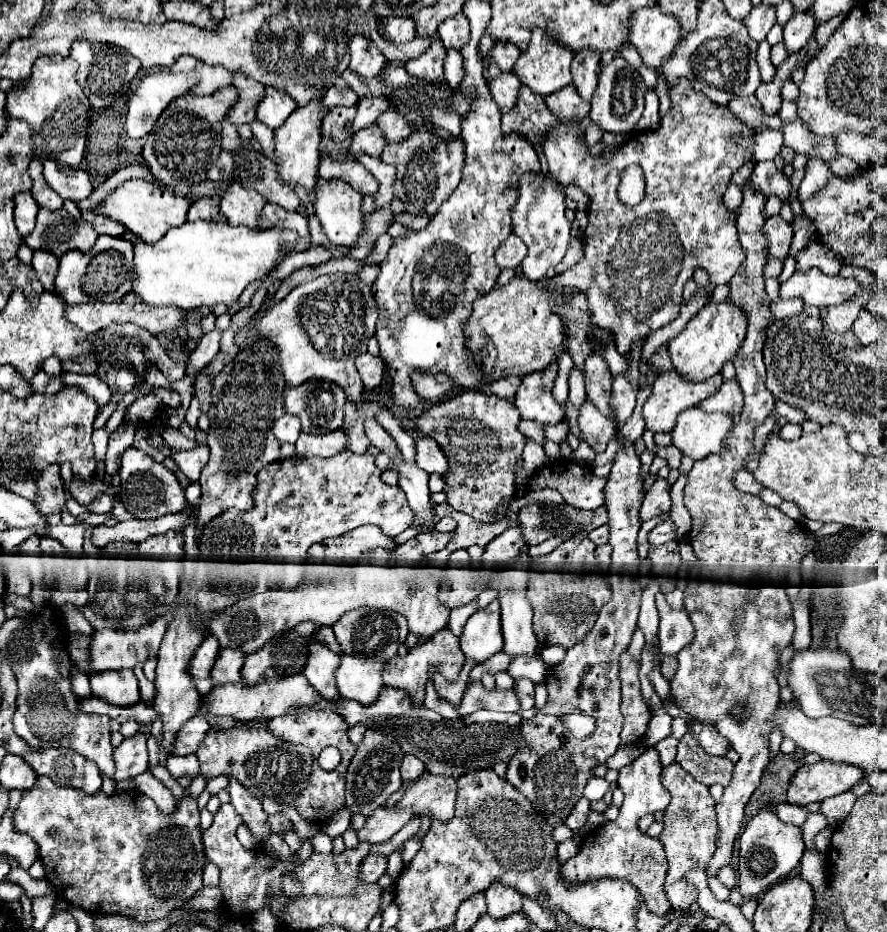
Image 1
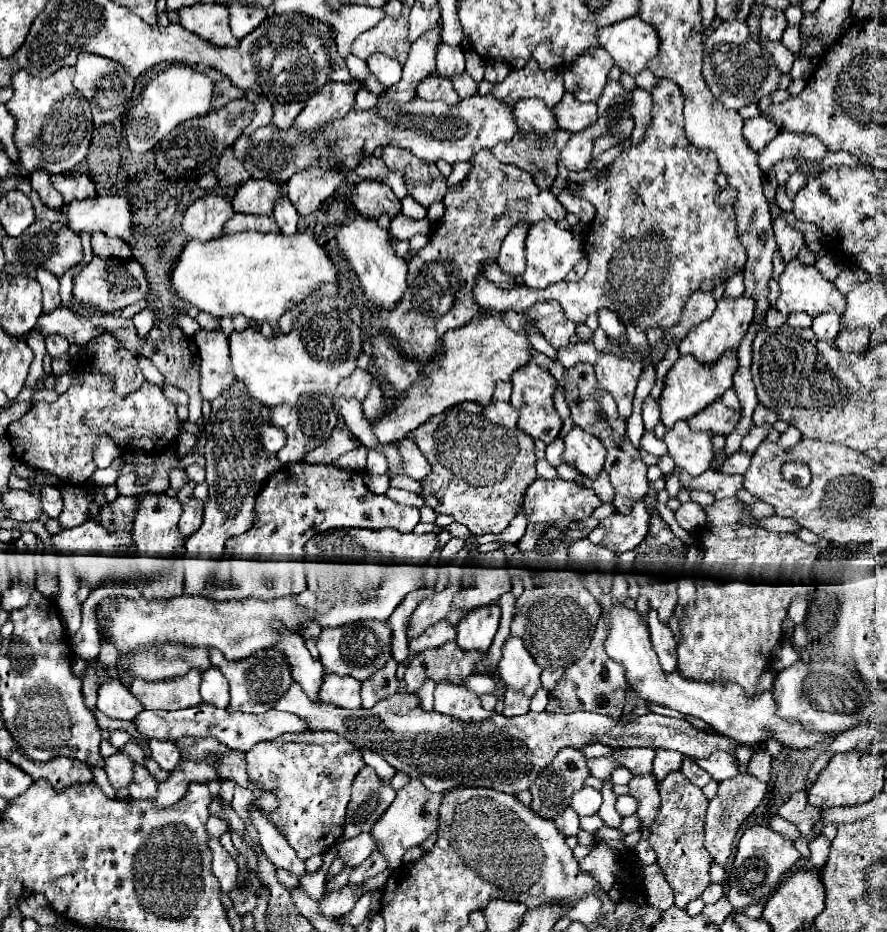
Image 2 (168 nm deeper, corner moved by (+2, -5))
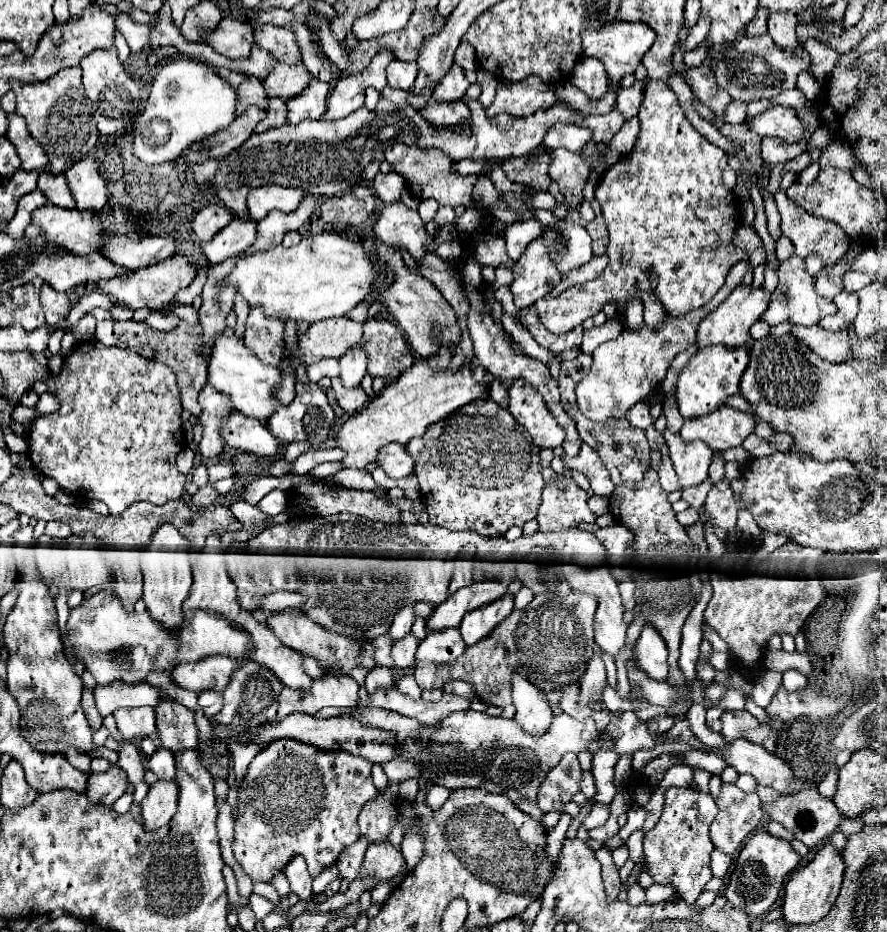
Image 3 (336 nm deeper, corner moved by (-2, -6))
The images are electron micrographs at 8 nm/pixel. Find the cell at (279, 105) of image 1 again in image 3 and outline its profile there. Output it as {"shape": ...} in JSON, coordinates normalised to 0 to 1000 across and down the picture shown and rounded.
{"shape":[[[352,83],[340,100],[322,108],[325,132],[336,134],[343,128],[361,128],[370,117],[368,106],[370,106],[370,89]]]}

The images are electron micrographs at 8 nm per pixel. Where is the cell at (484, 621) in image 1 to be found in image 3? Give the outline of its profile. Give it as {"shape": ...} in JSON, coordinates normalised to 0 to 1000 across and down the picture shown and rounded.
{"shape":[[[570,636],[561,645],[555,645],[548,651],[541,651],[532,658],[525,658],[523,666],[519,671],[521,686],[525,688],[525,692],[539,690],[541,686],[550,683],[555,679],[555,675],[564,666],[568,666],[577,656],[579,656],[579,641],[575,636]]]}

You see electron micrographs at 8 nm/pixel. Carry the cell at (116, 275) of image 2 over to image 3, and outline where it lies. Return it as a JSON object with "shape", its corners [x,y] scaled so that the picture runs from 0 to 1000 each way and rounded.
{"shape":[[[201,274],[201,276],[194,276],[189,280],[183,280],[180,284],[147,291],[144,297],[133,297],[131,302],[113,302],[113,310],[147,332],[158,332],[158,329],[183,332],[196,321],[196,317],[203,310],[210,310],[219,302],[219,297],[221,297],[221,284],[214,282],[212,276]]]}

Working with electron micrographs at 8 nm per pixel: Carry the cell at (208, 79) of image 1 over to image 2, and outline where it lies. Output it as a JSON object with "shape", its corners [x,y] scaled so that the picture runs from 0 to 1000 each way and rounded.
{"shape":[[[250,82],[248,86],[241,88],[241,105],[239,105],[241,116],[250,116],[255,109],[259,109],[264,105],[273,105],[273,103],[275,103],[275,97],[266,94],[255,82]]]}

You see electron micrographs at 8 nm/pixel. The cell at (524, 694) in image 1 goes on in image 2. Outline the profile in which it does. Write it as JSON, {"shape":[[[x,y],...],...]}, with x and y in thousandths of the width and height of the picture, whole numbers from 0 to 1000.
{"shape":[[[573,738],[568,745],[568,768],[584,768],[595,766],[598,764],[598,751],[595,747],[591,747],[589,742]]]}

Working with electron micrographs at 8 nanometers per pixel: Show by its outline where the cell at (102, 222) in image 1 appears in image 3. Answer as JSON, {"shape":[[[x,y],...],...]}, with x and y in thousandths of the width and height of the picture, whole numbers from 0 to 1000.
{"shape":[[[140,252],[124,254],[124,261],[120,263],[120,276],[133,284],[144,286],[147,291],[158,286],[176,284],[189,276],[196,276],[198,261],[194,254],[162,254],[158,259],[144,259]]]}

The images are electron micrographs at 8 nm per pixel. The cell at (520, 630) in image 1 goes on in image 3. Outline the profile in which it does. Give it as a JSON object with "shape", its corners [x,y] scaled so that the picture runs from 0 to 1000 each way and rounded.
{"shape":[[[579,724],[577,729],[577,754],[582,759],[579,771],[591,786],[609,791],[620,782],[622,761],[618,759],[613,744],[609,744],[586,724]]]}

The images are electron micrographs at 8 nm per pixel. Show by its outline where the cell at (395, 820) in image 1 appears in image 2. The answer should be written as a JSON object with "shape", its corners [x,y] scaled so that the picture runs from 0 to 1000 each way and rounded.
{"shape":[[[406,895],[401,899],[381,906],[381,918],[388,923],[390,929],[408,927],[424,912],[426,912],[426,903],[422,901],[419,895]]]}

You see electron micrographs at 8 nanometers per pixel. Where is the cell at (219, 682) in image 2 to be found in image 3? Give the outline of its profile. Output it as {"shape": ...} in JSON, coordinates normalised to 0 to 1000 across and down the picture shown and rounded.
{"shape":[[[225,744],[223,756],[228,759],[228,765],[232,769],[239,769],[250,761],[250,746],[248,744]]]}

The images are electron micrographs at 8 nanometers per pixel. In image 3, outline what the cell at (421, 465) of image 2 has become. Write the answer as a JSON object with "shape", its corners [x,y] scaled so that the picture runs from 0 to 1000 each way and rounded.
{"shape":[[[440,475],[440,477],[433,477],[422,497],[426,501],[433,503],[433,508],[442,514],[451,514],[451,512],[458,512],[458,510],[464,510],[467,508],[467,495],[464,490],[458,486],[458,482],[453,477],[446,477],[446,475]]]}

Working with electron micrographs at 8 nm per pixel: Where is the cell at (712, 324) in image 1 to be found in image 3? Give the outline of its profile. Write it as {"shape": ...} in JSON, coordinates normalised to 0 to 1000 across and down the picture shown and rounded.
{"shape":[[[832,306],[821,319],[818,323],[805,332],[803,336],[798,336],[794,340],[794,344],[787,351],[787,362],[785,368],[787,372],[798,372],[798,370],[818,370],[818,372],[837,372],[846,359],[846,351],[859,340],[859,336],[866,332],[868,327],[868,317],[861,312],[861,308],[850,308],[850,306]]]}

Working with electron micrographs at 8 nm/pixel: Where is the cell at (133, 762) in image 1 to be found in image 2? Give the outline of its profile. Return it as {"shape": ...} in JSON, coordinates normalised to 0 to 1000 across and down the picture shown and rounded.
{"shape":[[[131,807],[126,811],[120,813],[120,822],[117,822],[124,841],[133,848],[133,845],[142,845],[147,843],[149,835],[151,835],[151,815],[140,809],[140,807]]]}

